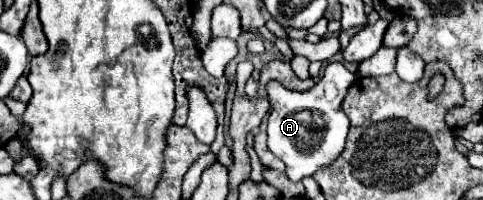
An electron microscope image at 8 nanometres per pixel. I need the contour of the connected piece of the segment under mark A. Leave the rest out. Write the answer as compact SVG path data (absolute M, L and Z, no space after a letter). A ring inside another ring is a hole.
M328 63L324 77L308 91L290 91L278 81L268 81L268 99L270 115L267 119L267 146L276 157L286 163L286 175L290 181L300 181L306 175L312 175L316 169L330 165L340 151L348 135L350 121L342 113L340 103L346 97L348 87L356 81L356 75L344 67L344 63Z

